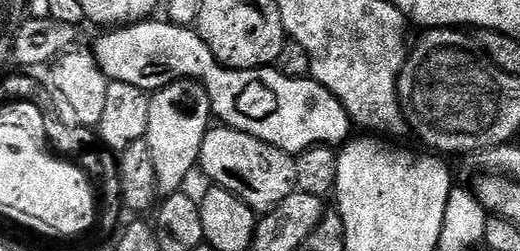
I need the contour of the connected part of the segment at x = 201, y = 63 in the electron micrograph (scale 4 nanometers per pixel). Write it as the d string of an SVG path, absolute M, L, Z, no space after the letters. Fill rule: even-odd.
M153 17L145 19L143 23L129 23L126 27L107 30L101 34L104 36L96 44L91 44L90 50L109 81L126 81L126 85L138 85L138 89L151 93L160 91L179 79L194 79L208 90L213 116L223 126L250 133L250 137L258 137L293 157L311 147L336 149L348 142L350 120L342 101L338 101L338 97L334 97L330 89L326 89L315 79L286 77L281 71L276 70L275 66L255 67L245 71L224 67L214 57L210 45L202 41L199 31L191 26L180 26L169 21L159 23L158 20L159 18Z

